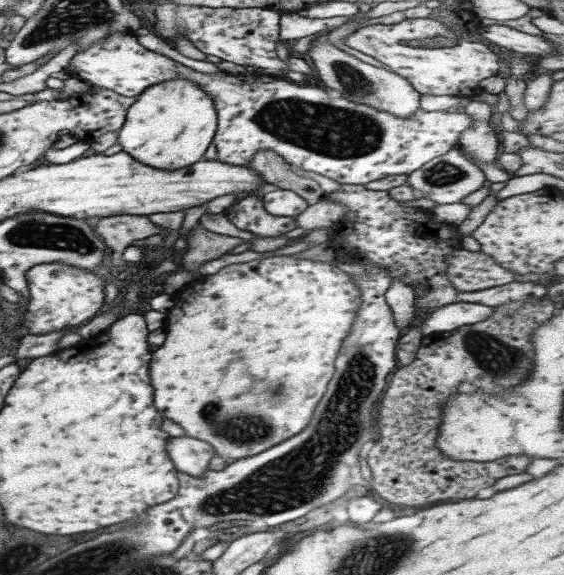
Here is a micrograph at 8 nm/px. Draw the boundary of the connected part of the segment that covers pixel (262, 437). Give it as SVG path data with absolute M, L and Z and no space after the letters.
M279 255L226 265L202 282L175 292L171 298L174 306L168 310L166 340L148 362L154 408L160 416L180 424L186 436L204 440L224 459L254 456L298 434L324 394L340 342L356 318L360 293L351 275L340 271L335 262Z

